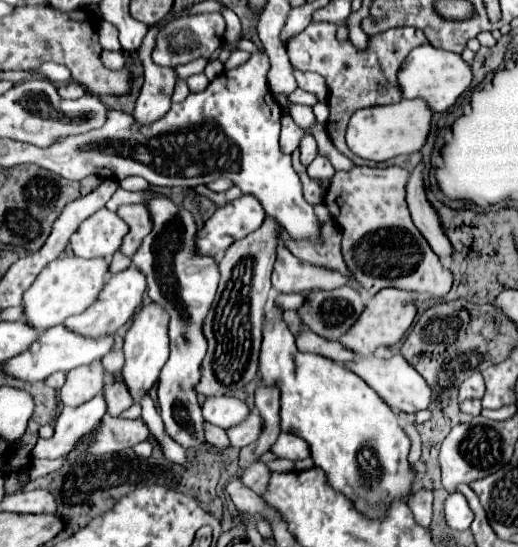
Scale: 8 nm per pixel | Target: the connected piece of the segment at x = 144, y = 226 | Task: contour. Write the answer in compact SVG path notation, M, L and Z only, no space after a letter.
M122 205L118 209L118 215L126 221L130 231L126 233L126 239L122 239L120 251L128 257L134 255L134 251L140 247L146 233L150 233L150 215L144 205Z

